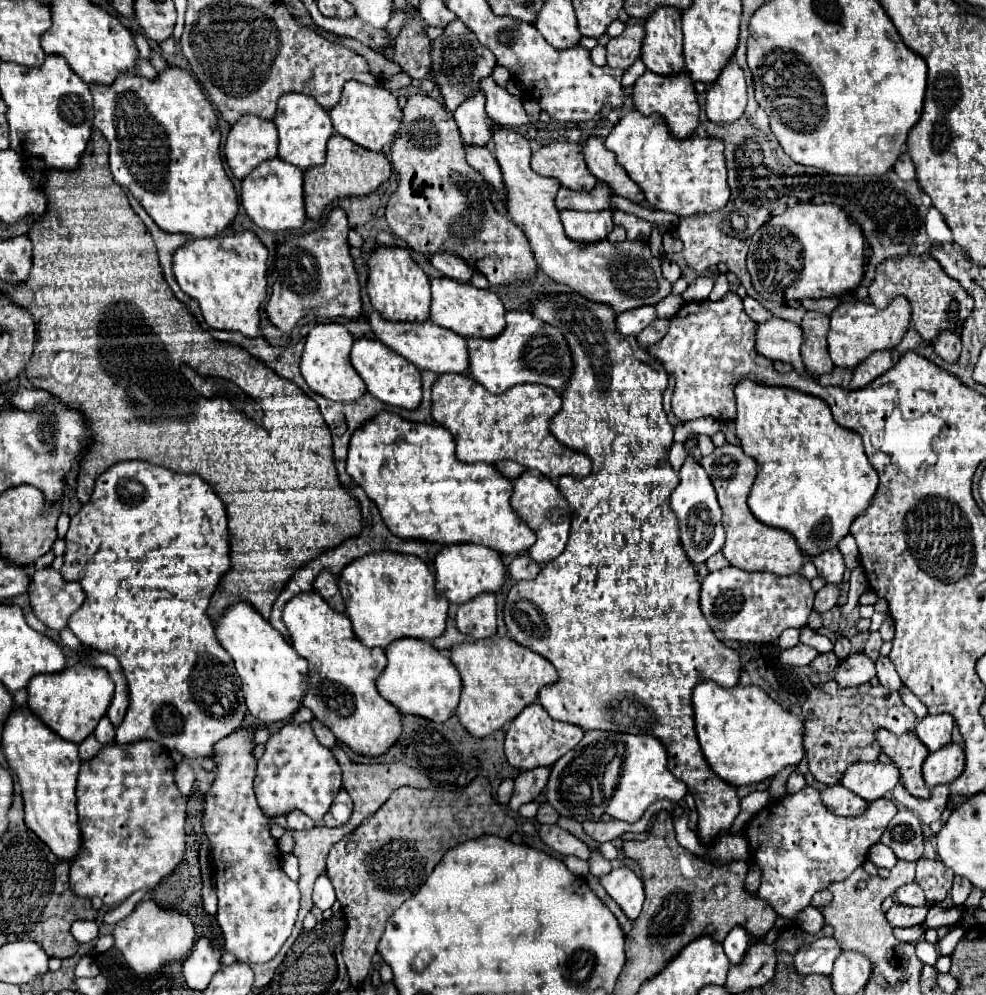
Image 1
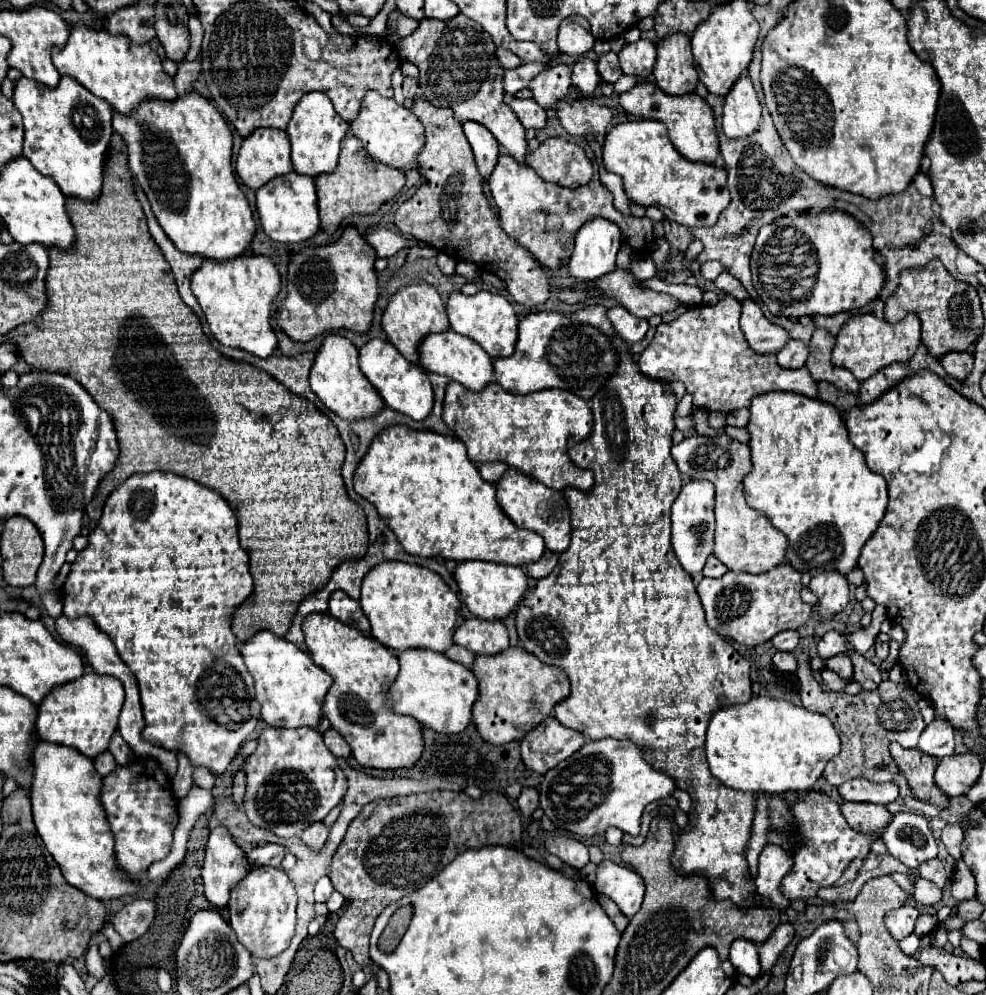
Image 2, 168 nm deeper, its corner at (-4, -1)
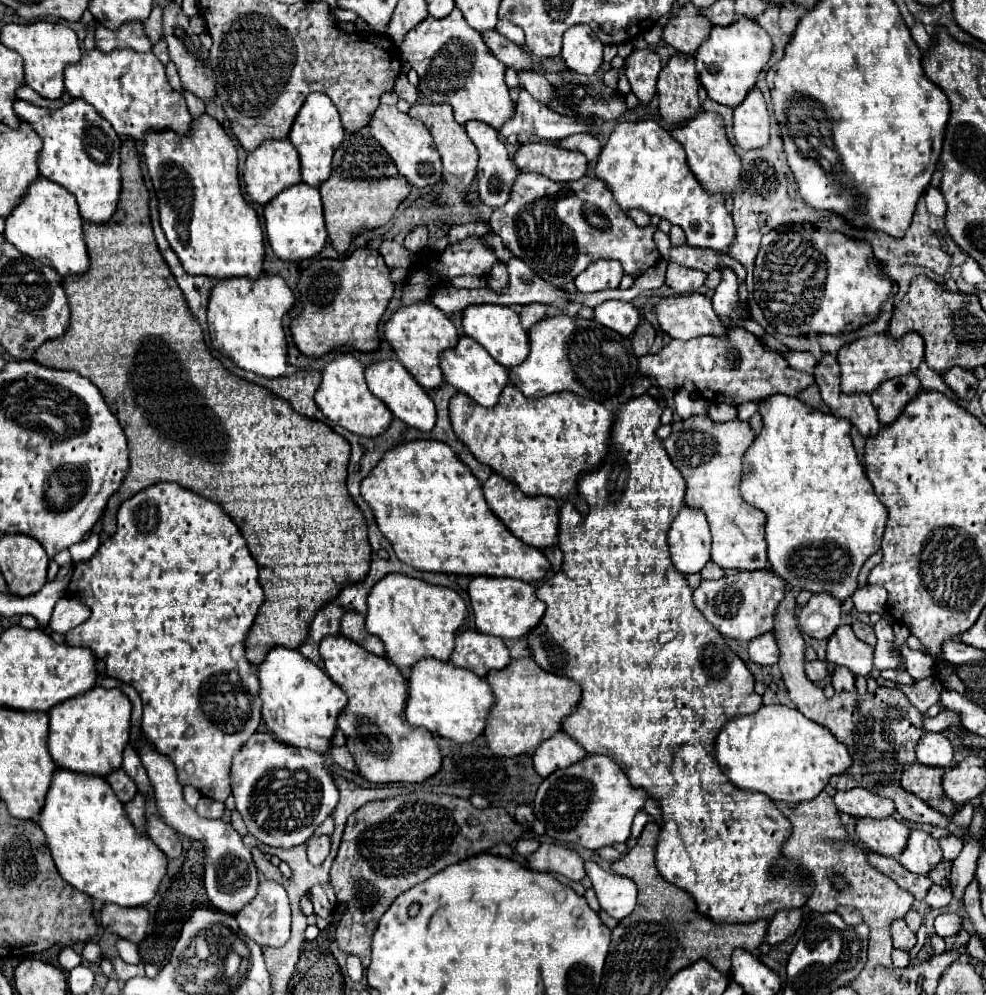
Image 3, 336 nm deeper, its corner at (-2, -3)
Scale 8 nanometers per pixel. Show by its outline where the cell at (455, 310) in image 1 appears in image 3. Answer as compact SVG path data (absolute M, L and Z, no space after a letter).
M470 305L462 311L462 329L468 337L472 337L474 341L478 341L500 365L504 367L514 367L520 365L530 351L528 345L528 333L520 327L520 319L518 313L512 311L506 305Z

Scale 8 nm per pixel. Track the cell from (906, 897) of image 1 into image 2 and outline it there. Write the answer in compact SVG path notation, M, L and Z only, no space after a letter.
M918 879L916 881L916 893L914 893L916 903L936 905L940 899L942 899L942 889L938 885L934 885L928 879Z

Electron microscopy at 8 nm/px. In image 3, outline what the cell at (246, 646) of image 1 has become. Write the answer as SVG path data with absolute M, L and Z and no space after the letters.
M272 647L268 651L258 665L258 679L262 717L268 729L288 745L326 753L336 729L336 717L348 701L346 693L318 665L288 647Z

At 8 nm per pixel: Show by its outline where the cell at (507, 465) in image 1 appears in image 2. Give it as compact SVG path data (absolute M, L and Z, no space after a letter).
M494 461L494 463L478 463L478 471L484 477L484 481L496 483L500 479L500 475L506 471L506 465L500 463L500 461Z

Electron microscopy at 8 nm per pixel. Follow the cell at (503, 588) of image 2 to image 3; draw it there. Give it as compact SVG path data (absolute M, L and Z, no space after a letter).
M476 575L470 579L468 595L474 611L476 629L488 635L496 635L502 639L520 639L526 635L528 629L532 629L540 617L544 615L544 603L536 597L530 583L512 579L512 577L482 577Z

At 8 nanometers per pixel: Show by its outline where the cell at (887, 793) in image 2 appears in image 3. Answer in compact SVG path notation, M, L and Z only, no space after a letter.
M864 787L848 789L848 791L836 791L834 803L838 811L848 813L852 817L874 817L884 819L894 813L894 803L888 797L880 797Z

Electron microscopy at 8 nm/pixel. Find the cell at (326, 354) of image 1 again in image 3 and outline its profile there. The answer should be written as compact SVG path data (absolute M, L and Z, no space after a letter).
M340 353L336 359L332 359L324 371L322 371L322 383L316 391L316 405L320 411L334 423L342 425L344 429L358 433L358 435L380 435L386 431L388 423L394 419L394 415L376 399L366 383L364 383L364 367L362 363L350 355L350 353Z

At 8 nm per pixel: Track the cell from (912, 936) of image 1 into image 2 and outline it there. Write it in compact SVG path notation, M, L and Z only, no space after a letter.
M914 933L900 941L900 949L902 949L906 955L916 955L916 953L918 953L918 945L920 945L920 939L918 939Z

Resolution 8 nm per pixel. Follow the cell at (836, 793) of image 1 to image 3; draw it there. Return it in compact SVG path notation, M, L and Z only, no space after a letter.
M860 817L856 819L856 837L870 851L896 857L904 849L904 843L908 839L908 827L894 817L886 819Z

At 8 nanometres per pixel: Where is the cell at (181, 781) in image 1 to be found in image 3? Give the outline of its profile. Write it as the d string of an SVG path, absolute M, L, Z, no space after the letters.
M200 797L198 805L196 805L196 813L204 819L218 819L224 813L224 803L210 799L210 797Z

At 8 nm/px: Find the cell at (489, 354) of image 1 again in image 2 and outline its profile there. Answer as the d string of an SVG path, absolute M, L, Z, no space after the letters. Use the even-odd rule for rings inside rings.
M538 311L524 315L518 323L518 343L512 357L494 359L494 377L510 393L528 395L544 389L566 389L582 399L592 399L594 393L616 373L618 351L610 345L610 339L586 323L578 323L568 315L556 311ZM564 317L564 325L562 325ZM580 347L580 355L578 355Z

